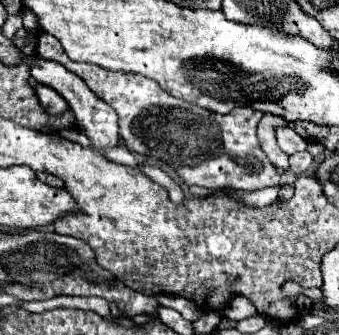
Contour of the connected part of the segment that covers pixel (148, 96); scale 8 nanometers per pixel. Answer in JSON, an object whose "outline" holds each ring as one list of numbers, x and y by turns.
{"outline":[[39,34,37,36,37,56,45,60,55,60,63,64,69,72,75,72,83,82,87,82,89,90,95,92,101,100,105,100,111,108,115,108,119,116,119,134,125,140,125,146,131,152,163,160,171,168,177,170,181,180,187,186,205,186,205,188,235,188,235,190,261,190,267,186,277,186,281,182,281,176,277,174,275,166,271,160,265,156,265,152,259,146,257,140,257,124,263,116,263,112,253,110,251,106,239,106,233,108,229,114,217,114,211,110,205,110,201,106,189,104,181,98,175,98,167,94,165,90,159,88,159,84,143,74,131,74,131,72,121,72,121,70,107,70,95,64,79,64,71,62,67,54,63,54,63,48,59,46,59,40,51,34]]}

